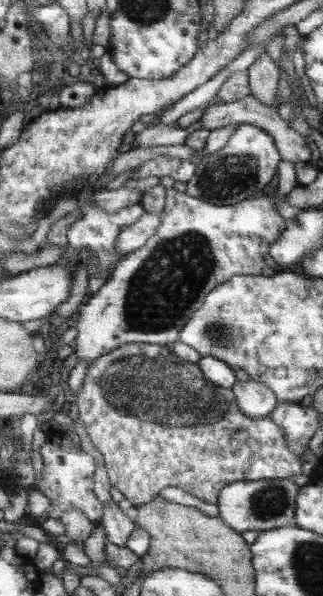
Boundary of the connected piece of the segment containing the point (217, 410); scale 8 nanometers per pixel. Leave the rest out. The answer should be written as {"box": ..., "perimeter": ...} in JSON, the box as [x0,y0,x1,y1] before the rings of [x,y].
{"box":[77,343,302,506],"perimeter":[[[145,343],[125,344],[125,346],[116,348],[113,352],[98,358],[87,368],[85,381],[77,392],[78,416],[84,422],[84,432],[88,433],[95,449],[105,457],[111,485],[121,492],[133,506],[153,502],[159,493],[168,486],[181,488],[187,494],[207,502],[207,504],[217,504],[219,494],[227,484],[241,482],[241,480],[253,482],[253,480],[293,479],[293,477],[302,474],[300,460],[287,449],[285,434],[277,427],[275,421],[269,420],[268,416],[256,419],[247,416],[237,406],[231,389],[221,388],[219,385],[213,384],[213,381],[210,381],[208,377],[203,378],[203,375],[200,370],[197,370],[196,363],[179,358],[171,351],[170,346]]]}

